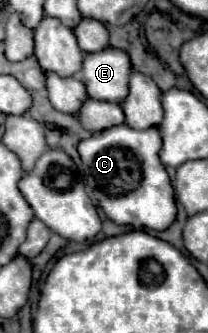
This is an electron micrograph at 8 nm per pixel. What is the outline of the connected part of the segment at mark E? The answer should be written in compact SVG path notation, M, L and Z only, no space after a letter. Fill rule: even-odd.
M107 47L99 53L87 53L83 61L83 85L91 99L121 103L127 97L129 75L129 55L121 49Z

